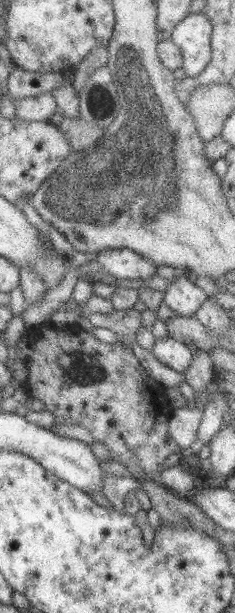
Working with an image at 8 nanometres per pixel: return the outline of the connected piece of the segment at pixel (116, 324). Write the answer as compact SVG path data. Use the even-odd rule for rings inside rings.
M132 308L114 309L107 314L85 312L85 316L94 327L108 328L115 334L120 334L122 338L128 338L127 344L119 342L125 347L129 347L129 341L134 340L136 332L142 327L141 313Z

